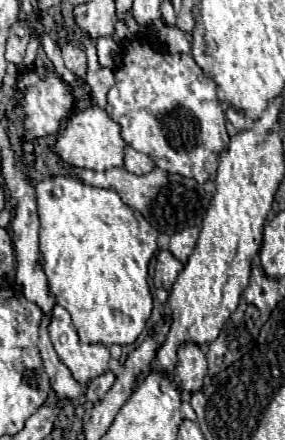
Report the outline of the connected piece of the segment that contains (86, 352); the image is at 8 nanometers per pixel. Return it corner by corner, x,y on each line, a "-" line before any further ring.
59,305
53,307
49,335
57,355
69,367
77,383
87,385
93,377
107,371
107,363
111,359
109,347
103,343
81,343
71,315

